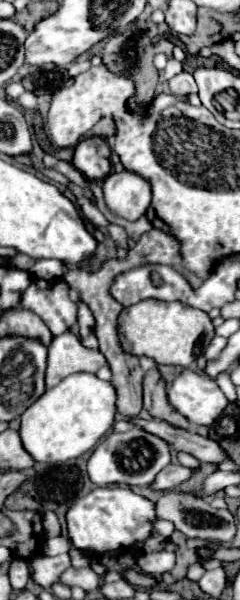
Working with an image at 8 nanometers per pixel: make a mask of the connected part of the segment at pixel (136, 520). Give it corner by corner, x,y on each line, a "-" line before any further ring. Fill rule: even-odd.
98,487
86,497
78,499
66,513
68,537
74,547
96,555
126,549
138,541
146,541
152,535
154,519
154,503
132,493
128,487

